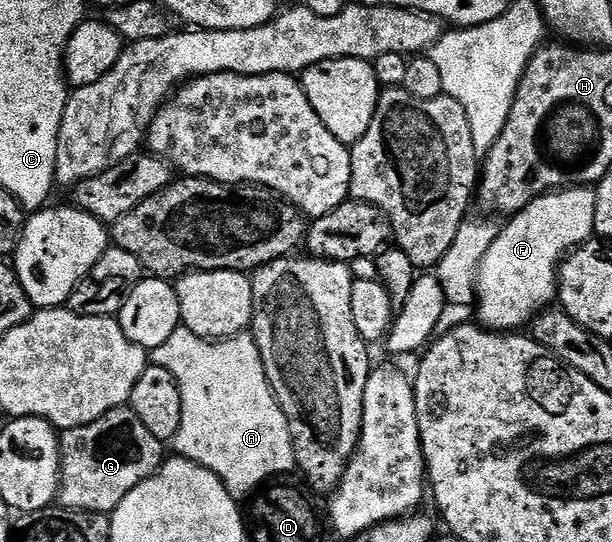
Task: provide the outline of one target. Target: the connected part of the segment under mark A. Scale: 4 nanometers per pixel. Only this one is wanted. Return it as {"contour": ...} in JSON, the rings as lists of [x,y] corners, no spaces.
{"contour":[[[181,326],[174,330],[174,334],[170,334],[170,338],[166,338],[166,342],[162,342],[162,346],[151,349],[150,360],[155,367],[165,368],[170,370],[170,374],[174,374],[182,394],[182,426],[178,430],[174,441],[174,447],[176,447],[174,449],[175,455],[185,456],[186,459],[192,460],[195,464],[206,466],[206,470],[213,472],[224,483],[228,493],[237,498],[250,495],[259,484],[265,483],[264,485],[267,485],[269,483],[267,480],[271,476],[280,476],[283,472],[293,471],[296,468],[296,451],[292,445],[292,435],[290,434],[290,426],[286,422],[286,414],[282,414],[282,410],[276,401],[276,395],[272,393],[272,387],[266,378],[266,370],[262,366],[260,351],[251,335],[241,334],[233,336],[230,340],[213,342],[198,338],[198,334],[194,334],[189,328]]]}

